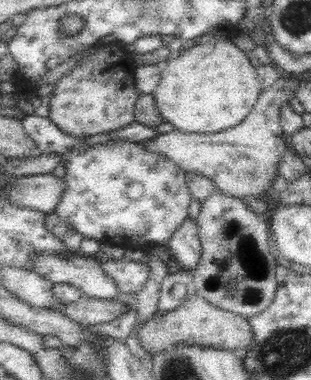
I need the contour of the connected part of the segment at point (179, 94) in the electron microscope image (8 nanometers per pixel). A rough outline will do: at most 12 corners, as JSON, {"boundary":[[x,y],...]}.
{"boundary":[[229,32],[188,43],[152,95],[182,132],[238,125],[263,90]]}

